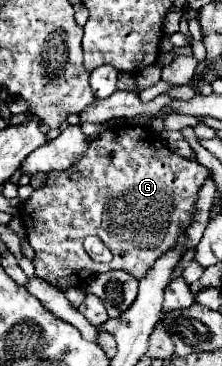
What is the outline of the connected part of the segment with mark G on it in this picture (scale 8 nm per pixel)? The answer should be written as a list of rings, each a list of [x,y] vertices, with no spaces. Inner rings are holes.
[[[136,125],[104,131],[90,143],[86,157],[82,157],[74,169],[50,171],[48,181],[34,189],[30,199],[22,203],[20,215],[26,227],[26,239],[36,251],[32,261],[36,275],[58,289],[80,287],[90,275],[106,273],[110,269],[124,269],[140,279],[142,273],[146,273],[146,269],[154,263],[154,257],[158,257],[158,253],[166,253],[166,249],[174,245],[174,237],[178,237],[178,233],[192,223],[196,193],[206,175],[206,167],[170,151],[162,143],[160,135],[150,127]],[[88,235],[98,235],[110,247],[114,255],[110,263],[96,263],[90,259],[82,245]]]

